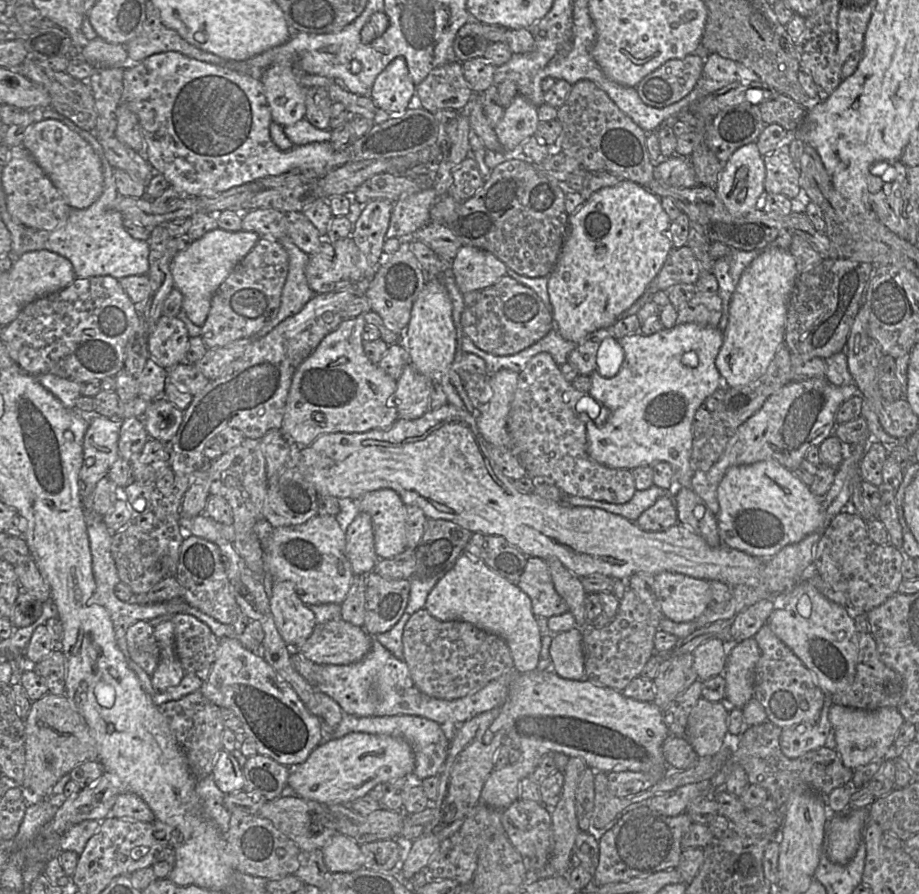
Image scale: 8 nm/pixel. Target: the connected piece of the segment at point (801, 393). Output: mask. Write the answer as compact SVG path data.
M826 378L794 381L783 386L738 427L717 462L706 471L694 472L690 487L712 513L717 515L719 512L717 488L730 467L773 460L789 470L798 468L809 448L819 447L833 434L839 407L854 395L860 395L854 383L839 387L832 385Z

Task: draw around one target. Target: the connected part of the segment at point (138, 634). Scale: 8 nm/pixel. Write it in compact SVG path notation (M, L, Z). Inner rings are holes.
M138 621L128 628L126 639L131 659L151 677L160 660L154 628L147 621Z

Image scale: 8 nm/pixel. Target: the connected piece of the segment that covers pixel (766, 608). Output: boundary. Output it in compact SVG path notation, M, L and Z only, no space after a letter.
M760 600L738 613L731 621L733 643L753 638L758 630L767 622L774 610L772 600Z

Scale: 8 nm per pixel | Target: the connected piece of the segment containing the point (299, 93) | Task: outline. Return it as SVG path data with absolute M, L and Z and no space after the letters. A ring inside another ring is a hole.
M272 64L260 75L272 121L282 127L292 125L305 117L307 88L300 85L302 74L304 73L296 65ZM280 97L286 98L285 104L277 103Z

